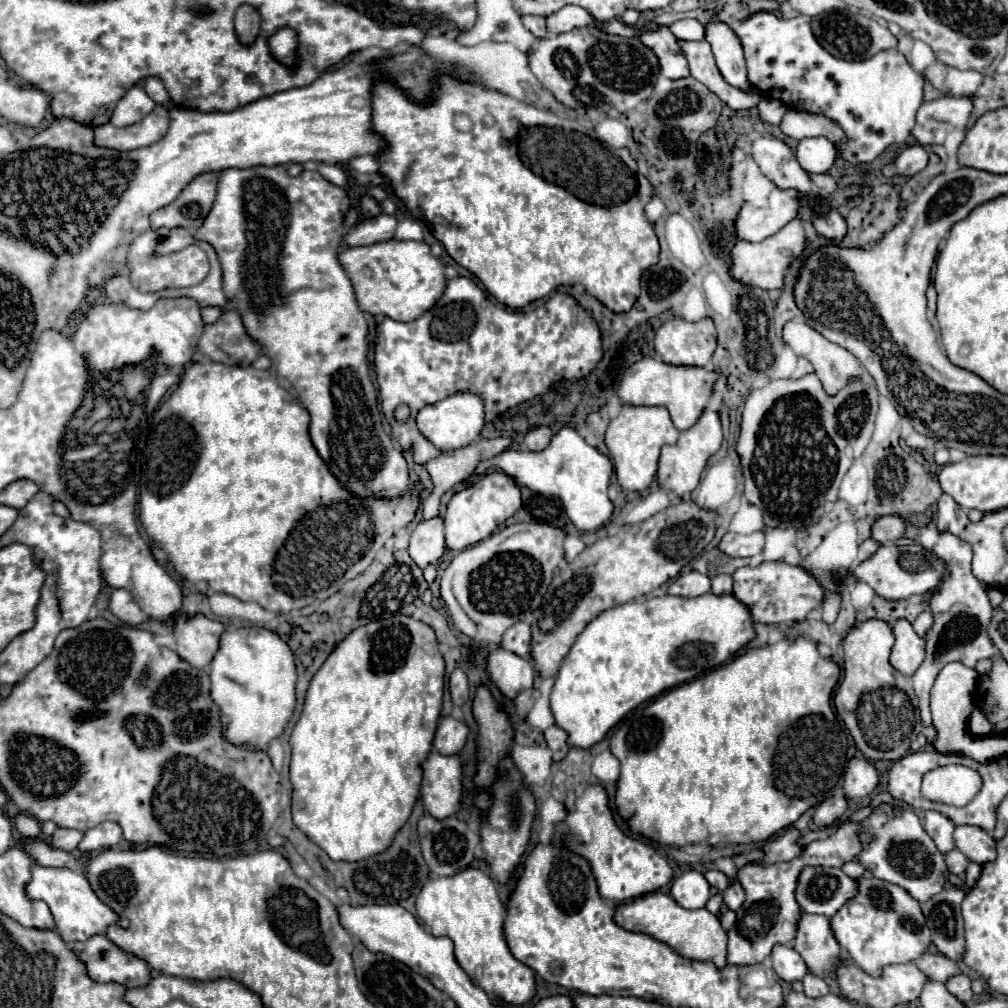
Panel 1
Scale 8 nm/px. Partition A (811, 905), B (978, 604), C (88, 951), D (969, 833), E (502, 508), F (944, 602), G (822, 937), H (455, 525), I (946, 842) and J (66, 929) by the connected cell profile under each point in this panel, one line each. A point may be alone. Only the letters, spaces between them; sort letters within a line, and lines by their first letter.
A
B F
C
D
E H
G
I
J

